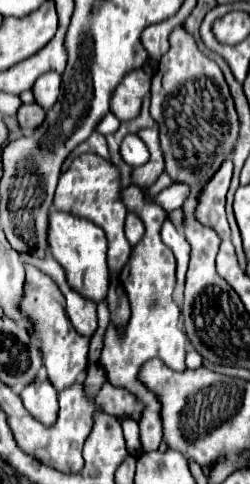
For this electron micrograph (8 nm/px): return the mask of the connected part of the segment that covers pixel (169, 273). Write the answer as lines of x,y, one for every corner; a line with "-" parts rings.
138,186
124,188
122,192
124,204
128,210
134,210
146,224
146,234
142,242
136,246
134,254
130,256
130,262
124,266
122,272
122,286
126,290
126,296
130,300
130,320
124,326
124,332
118,332
114,324
108,326
108,338
104,338
104,348
100,354
100,366
106,372
106,378
114,386
124,386
130,392
138,394
140,400
144,400
146,410
140,420
140,436
144,444
144,452
158,450
162,444
162,422
160,422
160,400
152,390
148,390
140,380
140,368
148,360
162,360
170,370
184,372
186,364
186,344
188,338
186,334
178,328
178,318
180,310
172,300
172,292
176,286
176,258
168,246
160,240
160,226
167,218
164,210
152,202
146,200
144,192

